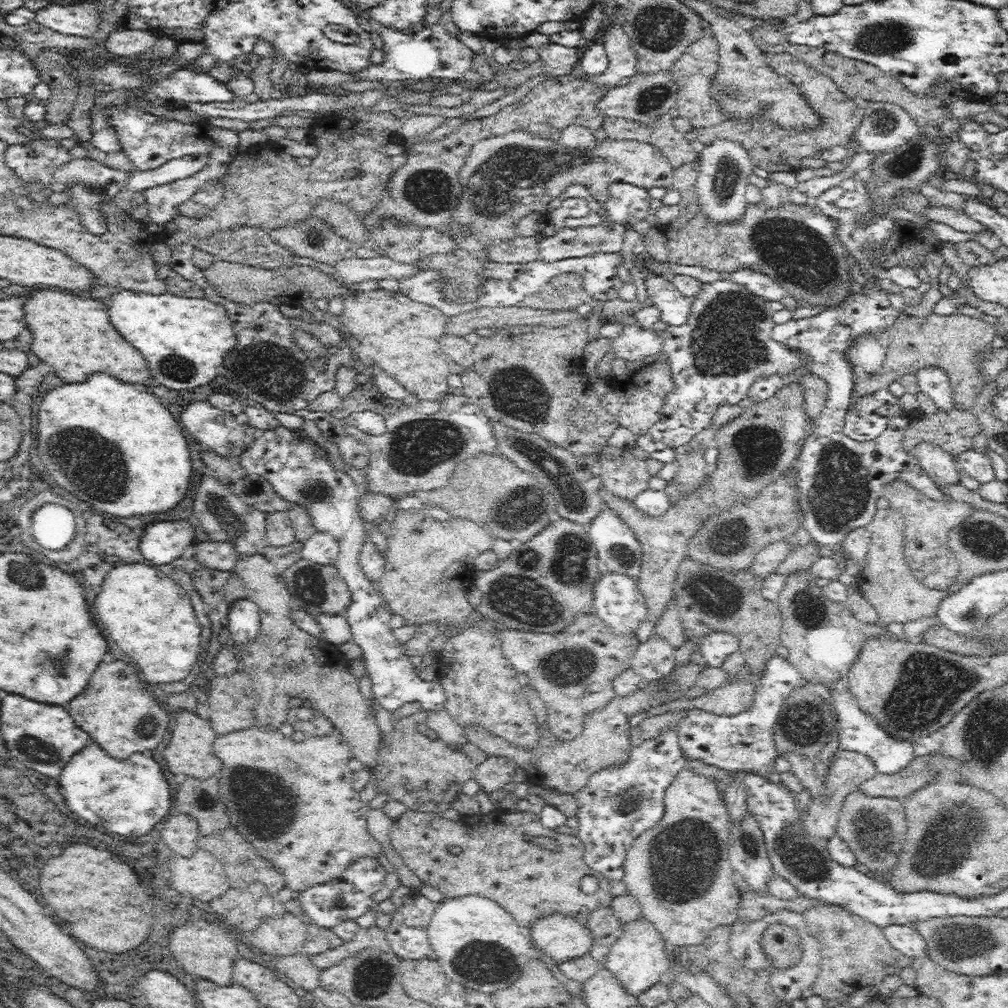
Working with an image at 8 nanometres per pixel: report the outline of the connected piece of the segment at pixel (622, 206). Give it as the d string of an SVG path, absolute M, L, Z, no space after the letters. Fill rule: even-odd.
M614 183L610 186L608 193L602 197L601 200L596 201L594 197L586 190L586 187L581 187L580 185L575 187L567 188L560 196L557 196L556 199L552 199L548 204L548 209L544 212L553 213L556 208L562 204L563 200L566 198L578 197L583 198L586 200L590 210L589 213L580 218L580 219L573 219L573 218L566 218L565 219L565 226L570 228L574 228L576 226L588 226L590 224L598 224L598 220L600 220L600 212L605 212L608 214L608 218L613 220L614 222L619 222L625 229L632 229L633 226L640 222L640 220L644 220L648 218L648 215L653 211L650 209L649 203L649 195L646 189L642 187L634 186L630 183Z

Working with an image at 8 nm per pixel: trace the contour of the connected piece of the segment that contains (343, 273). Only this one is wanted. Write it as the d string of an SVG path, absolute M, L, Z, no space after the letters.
M378 253L371 257L355 254L348 260L341 260L334 267L338 270L339 277L336 278L338 285L348 289L351 284L391 278L398 280L405 275L417 272L410 264L397 262Z

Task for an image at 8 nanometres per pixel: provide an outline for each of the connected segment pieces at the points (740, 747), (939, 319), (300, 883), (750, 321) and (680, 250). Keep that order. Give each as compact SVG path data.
M785 655L772 657L762 676L754 675L761 684L758 698L750 712L742 715L727 716L707 712L702 708L690 708L684 711L677 723L679 749L683 759L690 764L698 763L716 767L724 771L740 768L768 767L778 755L777 741L774 740L774 726L779 723L785 698L794 688L804 684L803 676Z
M933 312L923 319L902 313L896 316L892 325L887 325L884 329L858 334L842 352L842 360L850 365L853 383L848 411L858 405L862 398L870 398L878 390L887 389L903 374L918 374L924 367L933 367L946 373L954 393L955 408L971 409L988 382L983 362L995 350L992 342L996 334L996 325L961 312L952 315Z
M249 727L241 729L226 735L217 735L213 745L213 753L220 761L220 770L218 772L218 794L224 803L224 813L230 826L248 843L256 848L256 853L261 858L266 858L284 878L284 886L288 886L292 891L303 891L320 882L326 882L334 876L340 876L344 869L359 860L361 856L372 856L376 858L377 853L381 852L380 845L368 835L366 831L366 812L369 811L369 802L362 800L362 794L357 792L351 786L353 772L348 766L348 762L353 757L350 741L340 731L332 728L330 733L324 736L307 735L303 742L295 742L278 731L262 732L258 728Z
M719 279L712 283L702 282L699 285L698 294L691 300L691 310L686 323L683 323L682 325L668 326L666 330L658 334L662 341L659 352L666 356L666 364L664 365L666 365L666 376L668 380L671 380L671 390L667 393L667 396L663 397L662 406L658 408L658 420L655 421L653 427L648 429L648 434L654 437L657 441L663 442L675 449L684 446L684 444L688 442L693 443L694 435L698 434L698 432L702 432L702 430L710 424L710 420L712 420L712 416L714 416L718 405L736 405L741 399L747 397L748 390L750 389L752 382L755 380L756 374L760 374L760 372L765 372L765 374L770 374L770 372L788 372L788 370L796 368L796 366L800 364L800 359L794 357L794 355L790 355L788 349L784 349L780 344L770 339L771 332L775 328L773 320L774 313L774 308L770 307L770 301L768 299L753 294L742 284L734 283L730 279Z
M690 200L684 208L688 218L678 222L669 222L668 263L675 265L698 266L716 270L718 273L732 273L738 268L753 269L778 282L787 295L794 299L806 301L808 305L830 306L846 297L849 291L849 266L845 262L847 253L835 238L836 223L818 210L816 204L809 201L805 204L794 204L792 201L781 206L770 208L760 200L756 204L746 203L744 214L736 220L714 220L700 208L699 200Z

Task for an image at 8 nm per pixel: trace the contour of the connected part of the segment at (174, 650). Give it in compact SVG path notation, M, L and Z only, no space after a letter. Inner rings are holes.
M120 564L114 566L102 582L100 592L96 594L96 614L104 622L108 636L136 660L142 668L146 680L150 684L158 682L174 682L188 676L190 666L196 662L198 648L200 648L200 626L196 624L194 610L190 604L188 594L174 584L164 572L156 570L154 566L146 564Z

